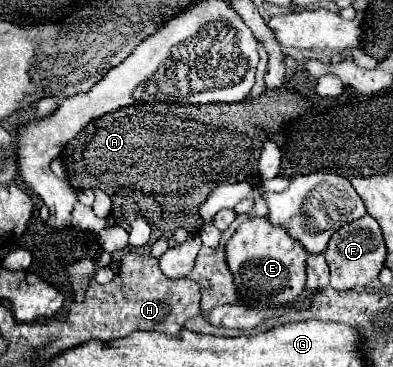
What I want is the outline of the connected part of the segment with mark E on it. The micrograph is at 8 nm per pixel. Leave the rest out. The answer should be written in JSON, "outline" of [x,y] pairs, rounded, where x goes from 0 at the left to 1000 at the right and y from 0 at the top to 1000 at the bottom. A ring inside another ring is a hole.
{"outline":[[[644,591],[608,613],[573,668],[573,711],[593,749],[603,804],[628,831],[684,837],[746,826],[776,787],[781,684],[720,619],[690,613],[679,591]]]}

